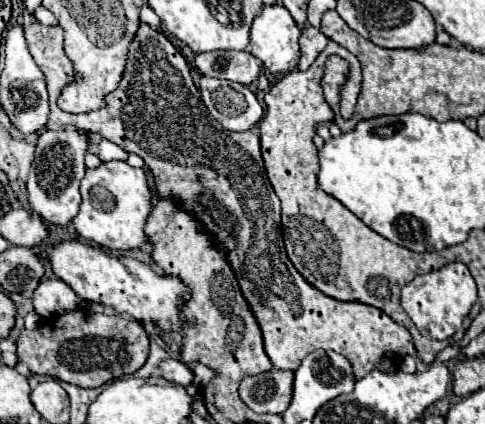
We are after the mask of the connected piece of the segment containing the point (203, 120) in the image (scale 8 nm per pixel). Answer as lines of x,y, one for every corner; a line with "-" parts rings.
34,21
34,25
26,27
24,37
48,85
50,115
46,127
60,129
60,125
76,125
76,129
80,131
86,133
96,131
104,139
114,141
116,145
126,149
128,153
140,155
154,175
158,195
168,197
168,193
176,193
176,197
180,197
180,201
184,201
184,205
188,205
188,209
192,209
192,213
196,213
196,217
200,217
200,221
208,225
208,233
216,233
216,237
224,241
224,249
228,249
228,261
232,261
232,269
236,269
236,279
240,281
242,293
244,297
248,297
248,303
252,305
252,311
260,321
260,329
264,333
264,351
268,353
274,369
296,371
302,359
314,349
332,349
344,353
352,361
356,379
362,379
372,369
384,369
384,371
398,369
402,357
412,355
416,351
410,331
392,321
392,317
388,317
384,311
360,301
338,301
334,297
328,297
314,285
310,285
296,271
284,249
282,227
280,227
280,199
276,197
266,177
258,133
254,131
232,133
222,129
222,125
208,113
206,105
200,101
202,95
192,83
186,59
168,41
164,33
152,29
146,23
140,23
128,49
128,61
122,81
112,93
108,93
108,97
104,97
106,107
97,112
80,113
80,115
66,113
56,105
56,97
60,89
68,83
68,75
72,73
72,63
62,51
62,41
64,41
62,27
42,25
40,21

